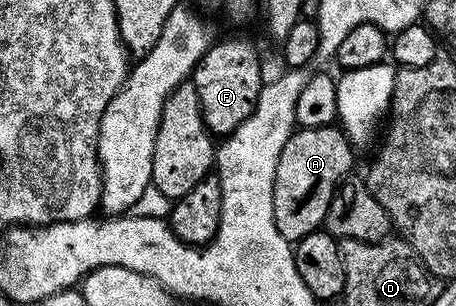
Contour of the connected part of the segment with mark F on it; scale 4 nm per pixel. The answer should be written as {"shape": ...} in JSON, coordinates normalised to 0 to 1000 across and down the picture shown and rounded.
{"shape":[[[489,127],[465,137],[441,199],[428,216],[414,261],[432,291],[432,330],[456,428],[471,448],[507,441],[537,382],[555,369],[564,317],[581,268],[568,167],[550,127]]]}

